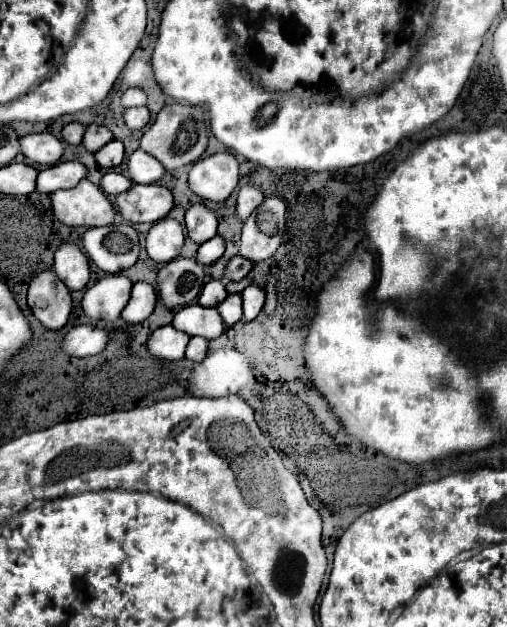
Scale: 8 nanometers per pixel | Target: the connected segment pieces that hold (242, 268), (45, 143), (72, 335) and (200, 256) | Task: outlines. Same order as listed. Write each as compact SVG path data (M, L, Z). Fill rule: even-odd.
M239 255L229 259L225 265L225 279L227 281L241 281L249 271L251 271L251 263L247 263L247 259L241 259Z
M33 133L21 139L21 153L39 165L55 165L63 155L63 143L51 133Z
M79 325L73 327L65 339L61 341L61 353L71 355L71 357L87 357L87 355L97 355L99 351L105 349L107 345L107 331L97 329L93 325Z
M217 235L217 237L205 241L205 243L199 247L199 251L197 251L197 255L195 255L195 261L201 263L201 265L213 265L213 263L223 255L223 251L225 251L225 241Z

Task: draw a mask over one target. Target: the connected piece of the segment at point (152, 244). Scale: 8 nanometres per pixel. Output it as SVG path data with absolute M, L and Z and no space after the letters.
M175 219L157 221L147 235L147 253L155 263L169 263L173 257L179 257L185 235L183 227Z

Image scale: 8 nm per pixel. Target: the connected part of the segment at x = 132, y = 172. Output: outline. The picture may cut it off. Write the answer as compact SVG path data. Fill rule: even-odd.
M137 149L127 159L127 171L129 171L129 179L133 183L141 183L141 185L155 183L165 173L161 163L157 163L157 159L153 159L151 155L145 155L145 151L141 151L141 149Z

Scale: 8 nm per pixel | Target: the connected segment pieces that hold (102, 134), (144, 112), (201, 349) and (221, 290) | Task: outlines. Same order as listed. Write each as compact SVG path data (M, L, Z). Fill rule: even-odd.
M89 125L85 129L85 135L83 135L83 145L87 151L95 153L99 151L103 145L107 145L109 141L113 139L111 131L107 127L99 127L99 125Z
M137 107L137 109L125 109L123 121L131 131L139 131L149 123L149 109L147 107Z
M191 337L189 339L189 345L187 345L187 351L185 351L185 359L189 361L203 361L205 355L207 355L207 339L199 339L199 337Z
M209 281L209 283L203 287L201 295L199 295L199 305L201 305L201 307L215 307L215 305L219 305L225 297L227 297L227 289L225 289L223 281Z

